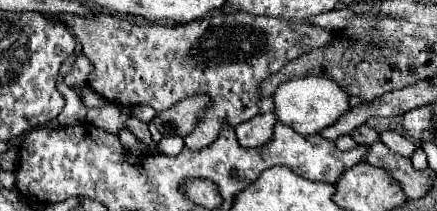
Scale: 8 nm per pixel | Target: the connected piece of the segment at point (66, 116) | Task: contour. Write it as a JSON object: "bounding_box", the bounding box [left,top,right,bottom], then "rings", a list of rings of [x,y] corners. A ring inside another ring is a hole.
{"bounding_box":[57,53,86,126],"rings":[[[73,53],[63,63],[57,79],[58,92],[64,94],[64,98],[66,98],[66,106],[64,106],[64,110],[62,110],[60,116],[58,116],[58,122],[60,122],[62,126],[68,126],[68,124],[84,124],[84,122],[86,122],[86,108],[84,108],[80,96],[64,83],[64,78],[71,70],[76,57],[77,54]]]}

